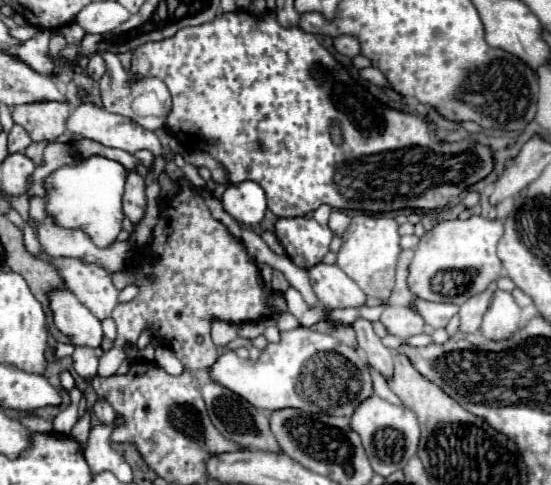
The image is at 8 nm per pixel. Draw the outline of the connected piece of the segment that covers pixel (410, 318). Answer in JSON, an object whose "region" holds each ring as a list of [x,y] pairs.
{"region":[[[402,251],[400,261],[398,261],[398,271],[396,271],[396,287],[388,299],[390,305],[384,309],[384,313],[380,317],[380,321],[384,323],[388,333],[396,335],[400,339],[410,339],[410,337],[422,333],[422,329],[424,329],[424,319],[408,307],[412,293],[408,291],[406,275],[408,275],[408,263],[412,261],[412,255],[414,255],[414,251]]]}

